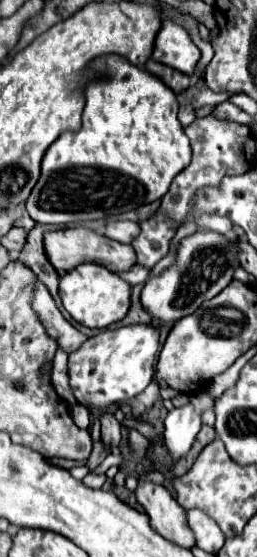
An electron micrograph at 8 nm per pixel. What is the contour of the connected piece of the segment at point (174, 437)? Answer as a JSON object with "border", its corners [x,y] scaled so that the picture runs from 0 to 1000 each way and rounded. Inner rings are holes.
{"border":[[[798,706],[743,709],[743,720],[720,731],[658,738],[642,749],[642,803],[658,806],[658,817],[673,831],[712,824],[735,806],[759,795],[759,785],[782,770],[782,738],[821,734],[829,716]]]}

